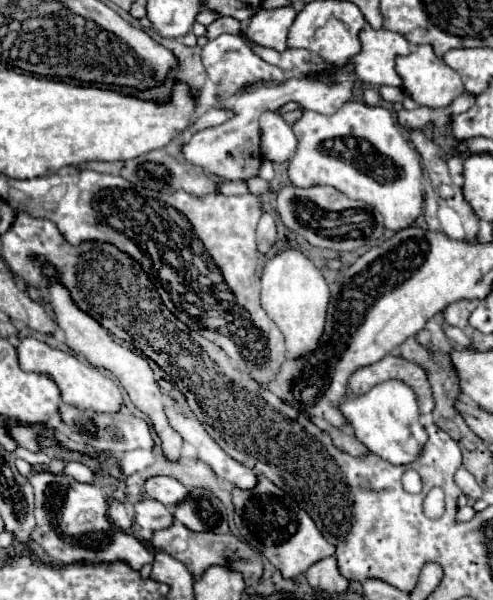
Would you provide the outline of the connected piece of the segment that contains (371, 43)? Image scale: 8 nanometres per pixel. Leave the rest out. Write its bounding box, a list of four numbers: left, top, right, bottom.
[352,25,408,87]

